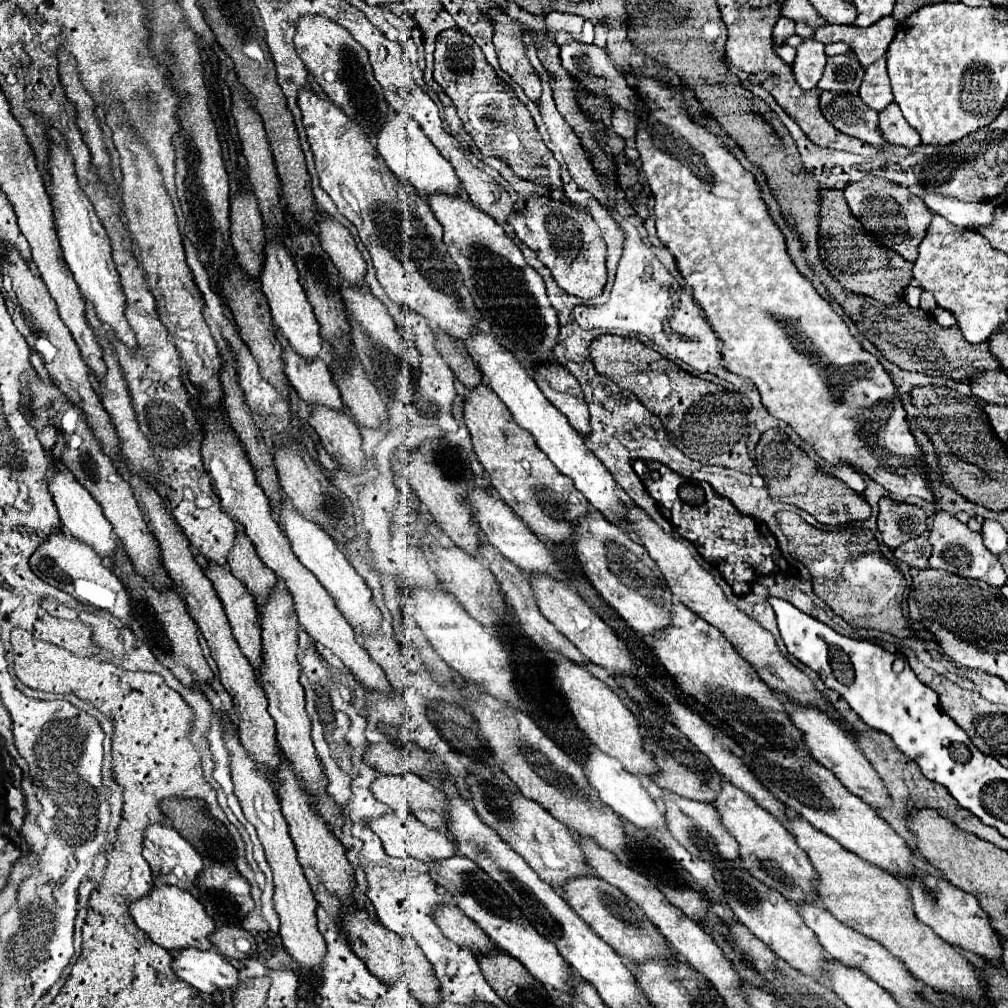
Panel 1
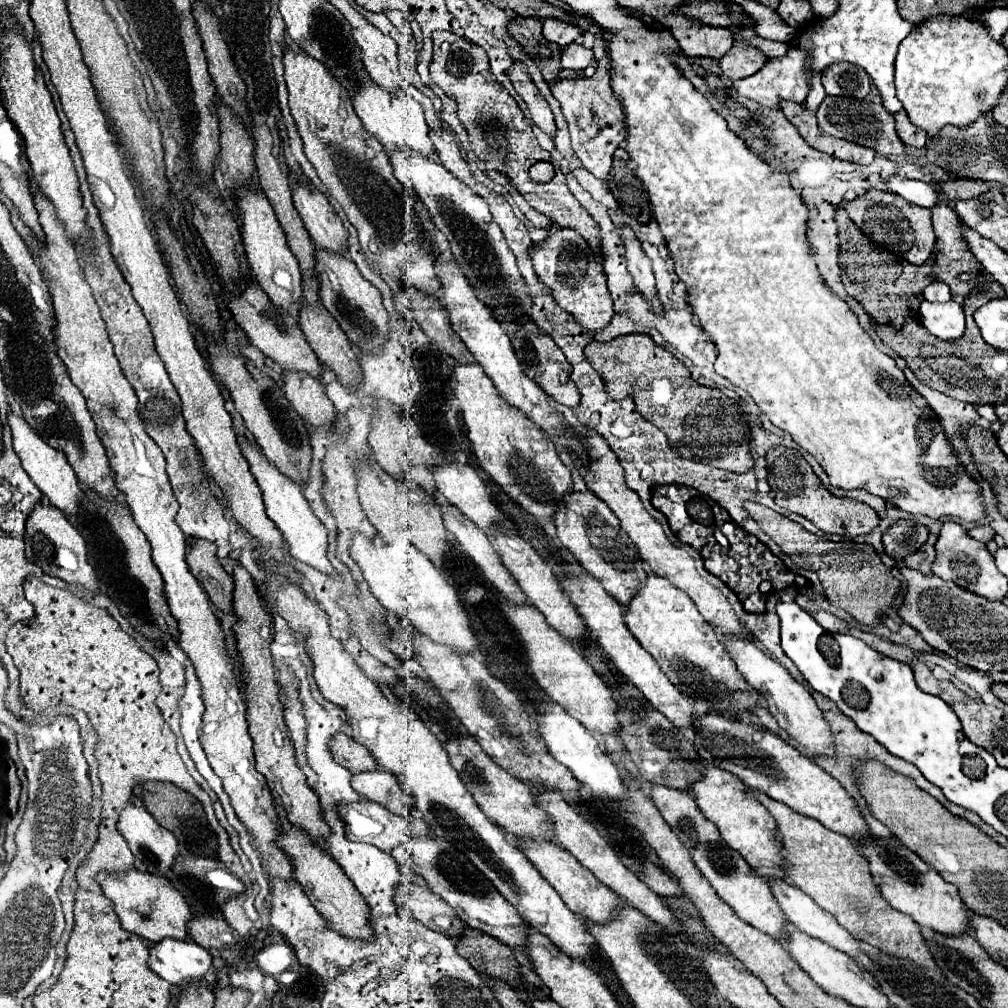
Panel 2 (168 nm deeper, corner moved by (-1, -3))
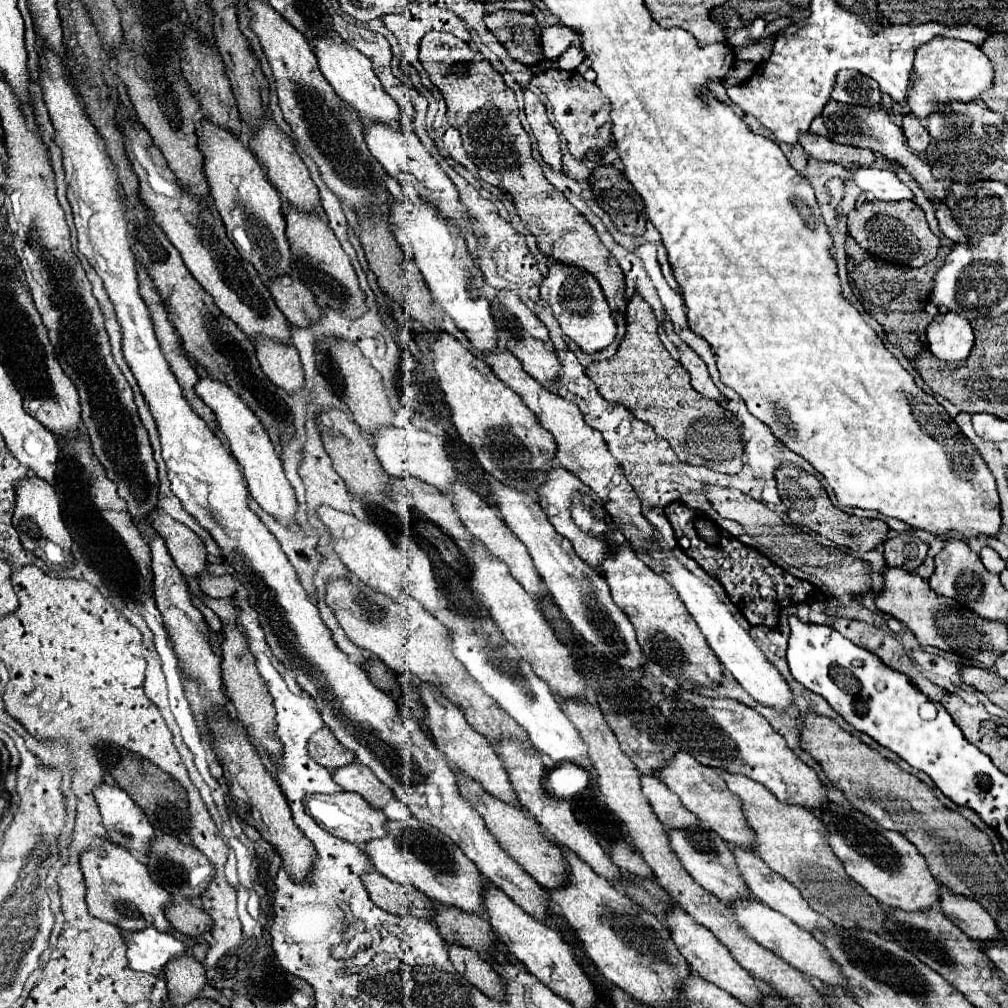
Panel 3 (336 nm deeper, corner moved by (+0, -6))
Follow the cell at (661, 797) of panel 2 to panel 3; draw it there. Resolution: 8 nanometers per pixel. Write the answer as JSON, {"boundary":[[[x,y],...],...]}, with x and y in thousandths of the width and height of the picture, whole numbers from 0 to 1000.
{"boundary":[[[636,770],[636,782],[638,788],[644,792],[648,806],[662,821],[684,821],[693,817],[693,812],[689,812],[689,808],[686,808],[674,796],[674,790],[666,786],[656,772]]]}

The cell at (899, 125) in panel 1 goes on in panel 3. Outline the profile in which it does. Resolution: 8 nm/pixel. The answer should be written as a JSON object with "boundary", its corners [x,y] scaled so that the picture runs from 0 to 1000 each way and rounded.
{"boundary":[[[898,113],[894,119],[894,127],[896,127],[896,133],[900,137],[900,145],[904,149],[916,151],[920,147],[922,131],[918,129],[918,125],[910,117],[904,117],[904,113]]]}

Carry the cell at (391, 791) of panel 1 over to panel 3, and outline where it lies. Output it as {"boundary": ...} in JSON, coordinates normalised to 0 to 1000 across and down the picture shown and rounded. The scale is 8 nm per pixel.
{"boundary":[[[356,756],[334,762],[330,766],[330,772],[340,784],[358,788],[372,802],[382,802],[392,792],[392,788],[388,788],[388,782],[380,780],[380,776],[376,776],[376,772],[372,772],[372,768],[368,768],[368,764]]]}

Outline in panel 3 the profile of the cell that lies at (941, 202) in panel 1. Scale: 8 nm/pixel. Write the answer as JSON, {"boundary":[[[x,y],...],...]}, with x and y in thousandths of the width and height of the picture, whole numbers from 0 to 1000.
{"boundary":[[[844,167],[844,175],[854,188],[866,192],[870,198],[906,198],[906,190],[896,183],[886,169],[876,167]]]}

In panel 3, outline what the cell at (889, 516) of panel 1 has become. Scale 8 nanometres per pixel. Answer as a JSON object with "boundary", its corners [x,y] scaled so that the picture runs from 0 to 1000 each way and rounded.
{"boundary":[[[892,530],[888,534],[878,536],[876,544],[878,544],[876,552],[880,556],[880,562],[890,562],[906,567],[910,562],[916,560],[922,540],[906,530]]]}

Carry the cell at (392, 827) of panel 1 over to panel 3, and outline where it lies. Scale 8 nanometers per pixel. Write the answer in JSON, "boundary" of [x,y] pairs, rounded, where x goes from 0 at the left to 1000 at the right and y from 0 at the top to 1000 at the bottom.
{"boundary":[[[336,786],[336,788],[309,788],[303,792],[303,800],[305,806],[313,812],[313,815],[320,821],[326,823],[326,827],[340,831],[348,837],[364,837],[368,833],[380,831],[384,827],[384,810],[370,802],[364,794],[360,794],[356,788],[352,786]]]}

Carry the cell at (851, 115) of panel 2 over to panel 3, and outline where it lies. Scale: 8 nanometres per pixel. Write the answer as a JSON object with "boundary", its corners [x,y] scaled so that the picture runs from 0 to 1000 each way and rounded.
{"boundary":[[[822,99],[820,105],[816,107],[814,113],[820,133],[826,141],[830,143],[842,143],[842,145],[850,145],[850,147],[860,147],[866,149],[868,153],[874,153],[878,159],[882,161],[890,161],[910,183],[912,187],[918,190],[918,194],[928,202],[928,200],[936,200],[939,194],[939,188],[936,185],[936,181],[928,179],[924,173],[924,167],[906,151],[902,151],[900,143],[898,143],[898,135],[896,129],[890,127],[890,123],[884,119],[882,111],[874,105],[866,105],[866,107],[858,107],[858,105],[844,105],[844,103],[834,103],[828,99]]]}

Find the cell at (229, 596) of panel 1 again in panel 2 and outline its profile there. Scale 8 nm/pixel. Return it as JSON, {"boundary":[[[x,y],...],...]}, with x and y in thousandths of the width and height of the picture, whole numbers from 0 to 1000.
{"boundary":[[[190,533],[185,559],[187,559],[190,570],[198,576],[198,580],[206,588],[208,596],[218,606],[230,610],[232,574],[230,574],[230,570],[226,570],[220,564],[218,557],[214,553],[214,541],[204,537],[204,535],[192,535]]]}

